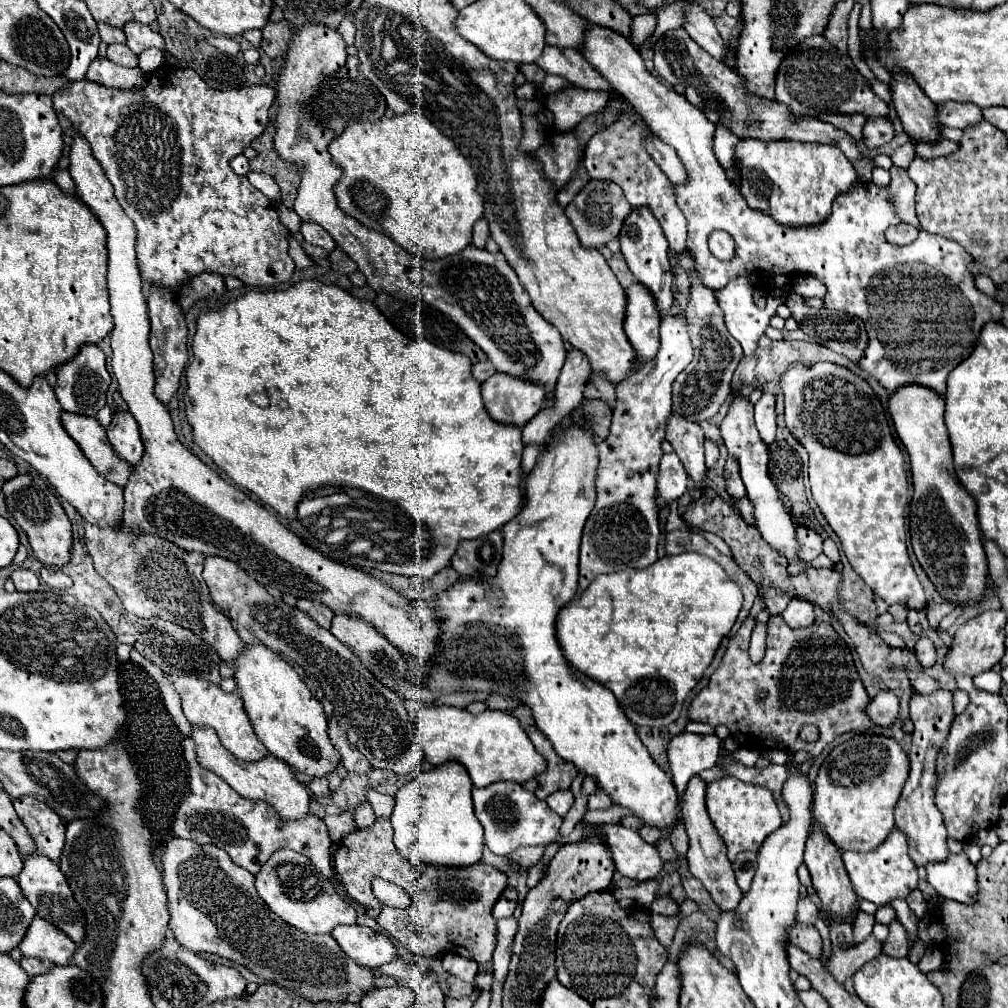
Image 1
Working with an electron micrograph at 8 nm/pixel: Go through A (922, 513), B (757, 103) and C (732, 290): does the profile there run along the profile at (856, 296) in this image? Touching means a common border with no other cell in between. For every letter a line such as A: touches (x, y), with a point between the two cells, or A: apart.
A: touches (921, 385)
B: touches (700, 109)
C: touches (737, 278)

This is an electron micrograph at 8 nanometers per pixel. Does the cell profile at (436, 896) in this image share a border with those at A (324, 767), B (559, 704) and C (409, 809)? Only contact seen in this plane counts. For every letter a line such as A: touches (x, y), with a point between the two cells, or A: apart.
A: apart
B: apart
C: touches (422, 863)

